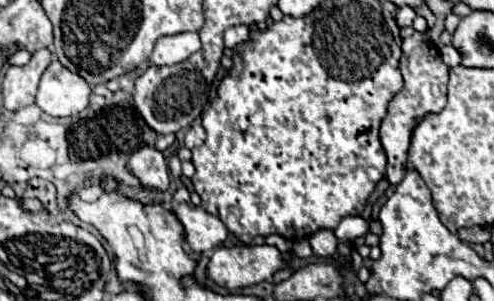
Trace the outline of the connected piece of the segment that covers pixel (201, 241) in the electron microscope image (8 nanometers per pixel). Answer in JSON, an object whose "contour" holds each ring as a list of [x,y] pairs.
{"contour":[[[185,187],[175,191],[173,209],[185,227],[185,241],[195,253],[207,253],[225,243],[229,235],[227,227],[219,221],[219,217],[195,207]]]}

